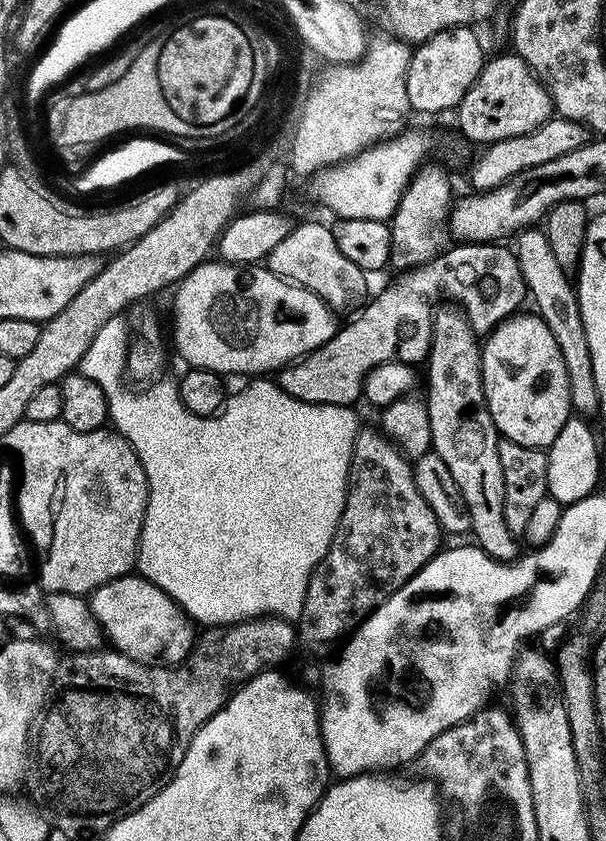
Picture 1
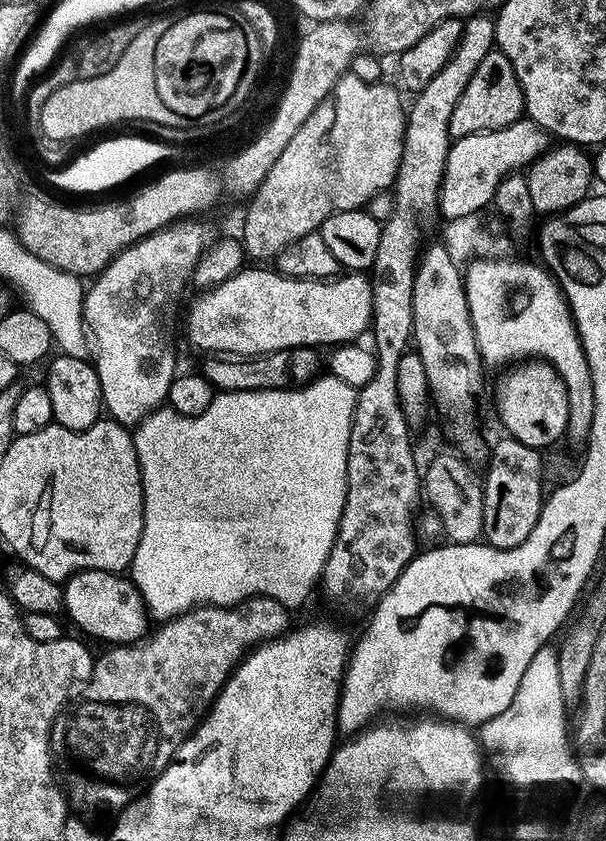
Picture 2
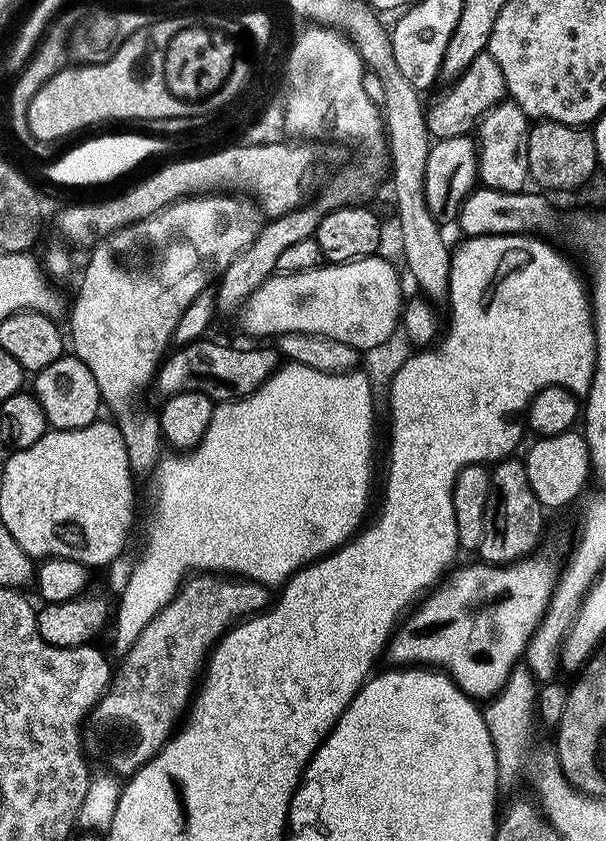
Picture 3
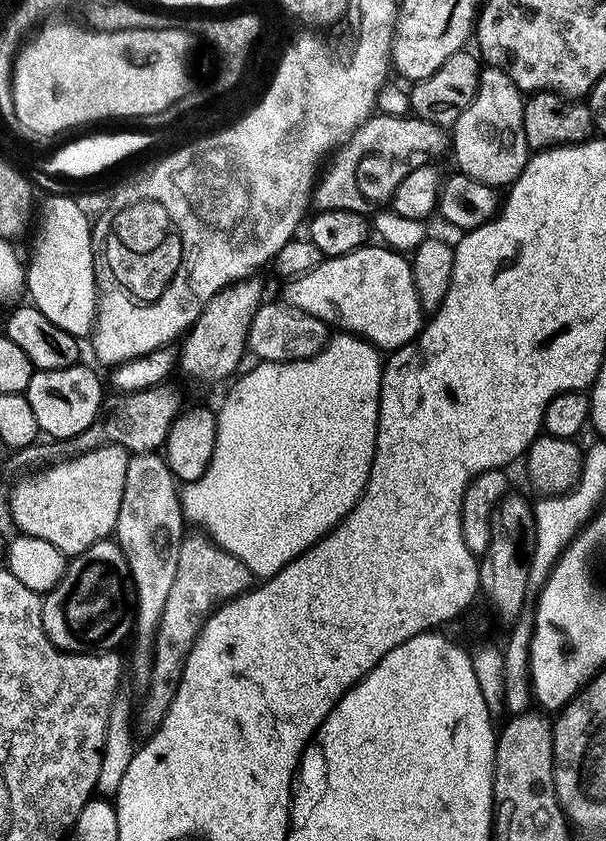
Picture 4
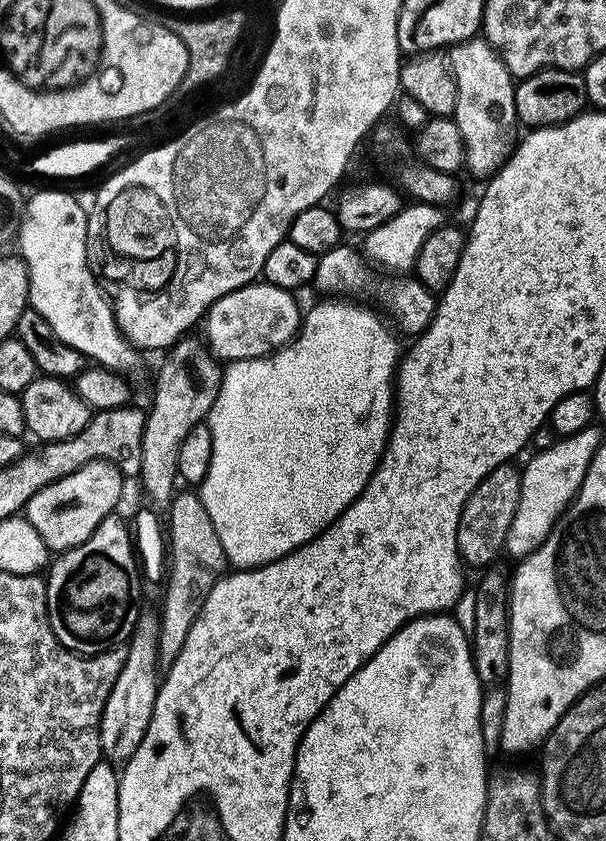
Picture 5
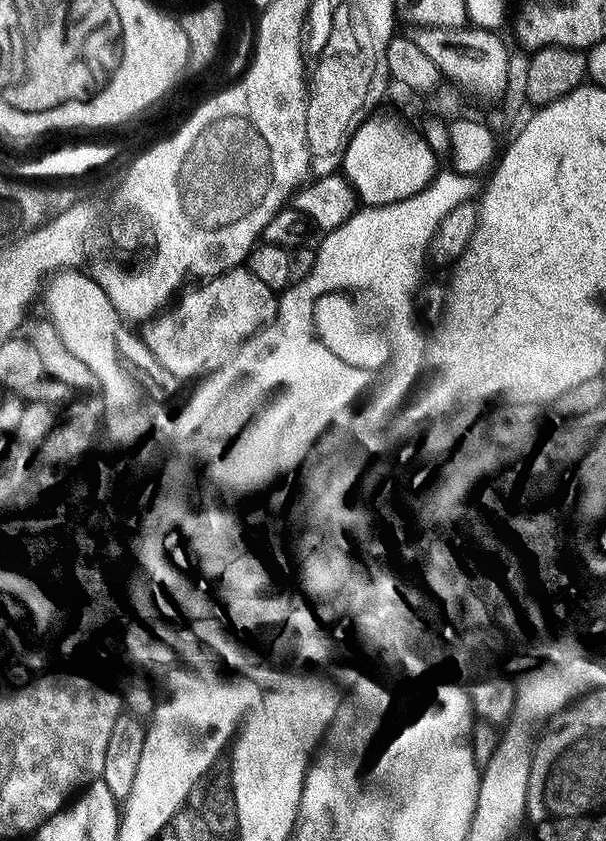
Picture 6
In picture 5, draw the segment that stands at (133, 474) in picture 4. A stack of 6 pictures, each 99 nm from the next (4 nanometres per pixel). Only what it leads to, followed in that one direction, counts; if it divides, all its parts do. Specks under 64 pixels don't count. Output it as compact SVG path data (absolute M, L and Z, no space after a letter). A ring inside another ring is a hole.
M141 611L136 629L128 640L124 652L124 665L118 674L118 682L106 698L100 723L100 755L113 766L127 764L138 750L142 738L146 738L146 726L150 726L154 714L156 691L160 689L161 677L156 676L156 663L162 660L160 651L160 621L157 613Z

